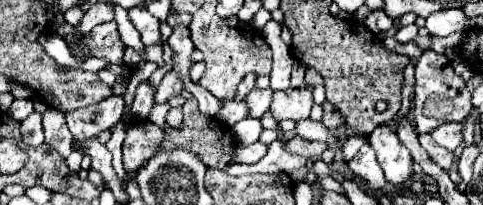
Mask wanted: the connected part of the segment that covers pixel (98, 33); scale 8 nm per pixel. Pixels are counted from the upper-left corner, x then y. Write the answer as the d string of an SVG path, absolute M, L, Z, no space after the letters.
M111 21L111 23L101 23L91 33L83 35L79 39L79 43L71 47L71 55L81 61L89 59L89 57L97 57L97 59L105 59L109 63L121 65L123 49L125 49L125 45L119 39L117 25Z

